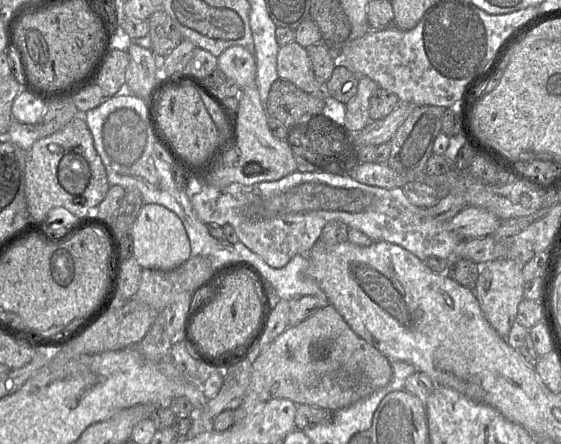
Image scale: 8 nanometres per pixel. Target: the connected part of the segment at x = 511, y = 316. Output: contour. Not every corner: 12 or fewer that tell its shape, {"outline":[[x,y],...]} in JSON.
{"outline":[[480,265],[474,293],[486,320],[506,339],[524,299],[521,266]]}

